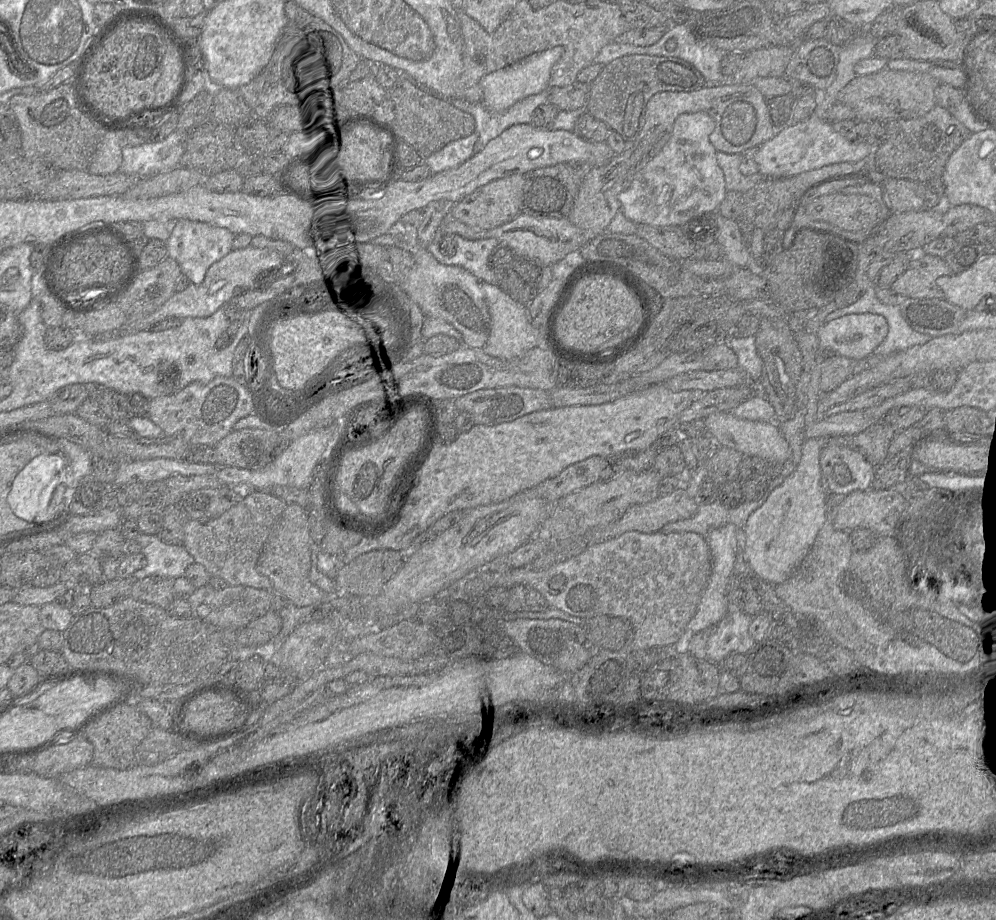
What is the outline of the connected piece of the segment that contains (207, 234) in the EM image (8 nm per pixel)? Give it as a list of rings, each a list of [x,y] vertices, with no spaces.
[[[182,218],[176,221],[170,237],[165,242],[167,256],[179,264],[183,275],[190,282],[199,284],[204,280],[211,265],[226,256],[233,249],[234,238],[235,234],[227,228]]]

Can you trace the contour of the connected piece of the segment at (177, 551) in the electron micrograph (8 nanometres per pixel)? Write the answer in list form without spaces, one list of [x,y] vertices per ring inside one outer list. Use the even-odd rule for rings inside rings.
[[[140,533],[135,540],[146,557],[146,566],[131,576],[134,580],[150,576],[176,579],[184,576],[186,569],[194,562],[183,544],[167,544],[160,539],[158,534]]]

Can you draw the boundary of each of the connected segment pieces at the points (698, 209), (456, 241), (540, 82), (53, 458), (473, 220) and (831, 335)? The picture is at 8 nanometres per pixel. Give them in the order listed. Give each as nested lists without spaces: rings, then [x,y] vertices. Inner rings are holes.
[[[697,112],[691,115],[682,115],[679,117],[673,126],[673,131],[670,139],[662,148],[662,150],[651,159],[637,174],[634,176],[630,186],[619,195],[621,211],[625,217],[635,224],[647,224],[656,227],[680,226],[685,227],[690,221],[700,218],[704,215],[712,215],[717,212],[720,204],[724,200],[726,193],[726,181],[723,170],[718,164],[717,151],[710,143],[710,135],[715,128],[715,122],[706,112]]]
[[[447,234],[452,240],[453,250],[443,250],[438,244],[431,242],[427,250],[444,265],[458,266],[470,272],[477,278],[497,285],[497,278],[488,265],[488,257],[499,244],[493,238],[468,240]]]
[[[556,46],[487,74],[481,80],[482,103],[491,111],[503,112],[525,97],[546,90],[549,87],[551,70],[563,53],[563,47]]]
[[[42,454],[33,458],[16,476],[8,494],[8,504],[12,512],[30,523],[47,519],[53,512],[51,498],[55,488],[65,479],[68,465],[63,455]]]
[[[515,174],[492,181],[454,203],[450,215],[454,219],[481,230],[490,230],[506,224],[522,213],[525,177]]]
[[[847,314],[826,322],[818,331],[820,347],[853,361],[873,355],[888,333],[887,320],[878,314]]]

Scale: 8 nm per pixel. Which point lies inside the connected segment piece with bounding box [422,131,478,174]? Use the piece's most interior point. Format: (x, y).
(453, 154)

